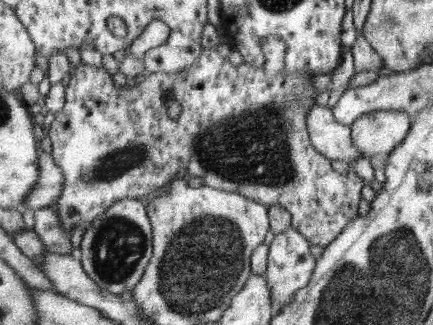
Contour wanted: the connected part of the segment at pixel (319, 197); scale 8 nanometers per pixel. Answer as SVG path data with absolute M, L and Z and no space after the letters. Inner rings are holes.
M209 50L201 53L201 57L194 62L192 66L185 69L178 75L168 73L145 73L144 79L140 83L135 83L132 87L115 86L112 75L102 67L92 67L92 65L78 65L72 73L72 77L67 77L65 81L65 104L57 115L55 115L49 128L49 137L52 141L52 154L54 161L61 166L62 173L65 174L65 189L62 192L61 199L54 205L54 209L61 216L62 226L72 233L76 227L88 229L94 218L108 211L110 206L117 203L122 198L141 198L148 193L161 192L164 190L170 179L180 179L182 177L200 177L207 186L213 186L221 190L236 192L251 198L254 201L261 202L262 205L278 204L290 212L292 217L291 227L300 232L311 244L321 245L323 248L332 244L342 231L356 219L358 213L358 203L360 203L360 189L362 181L360 177L344 177L336 173L330 165L330 159L326 159L325 154L318 152L317 148L310 141L308 128L308 115L310 109L316 103L318 89L314 86L314 79L319 73L311 71L297 71L297 73L286 73L283 62L274 60L266 61L262 67L247 65L232 65L230 60L220 56L216 50ZM178 101L180 103L180 115L177 119L168 116L167 102Z

